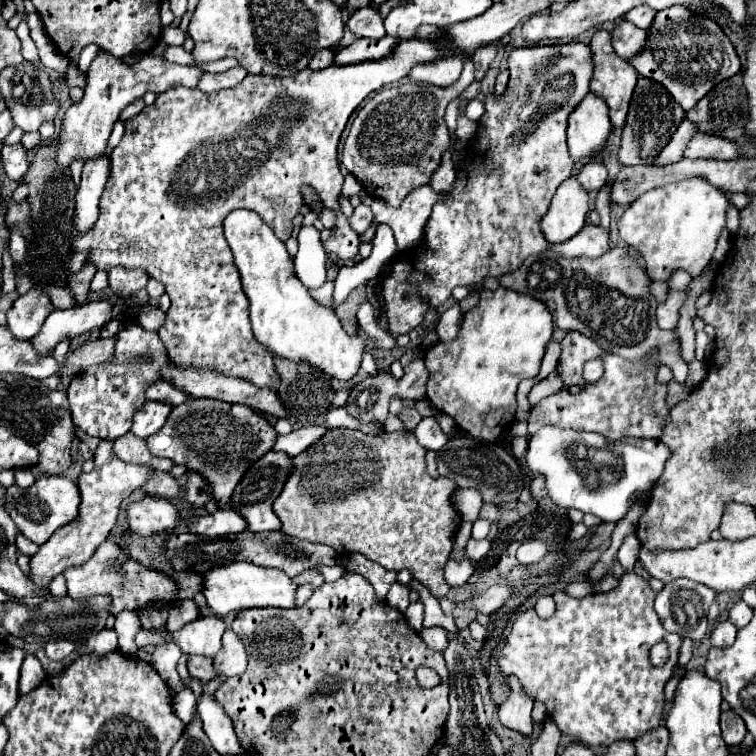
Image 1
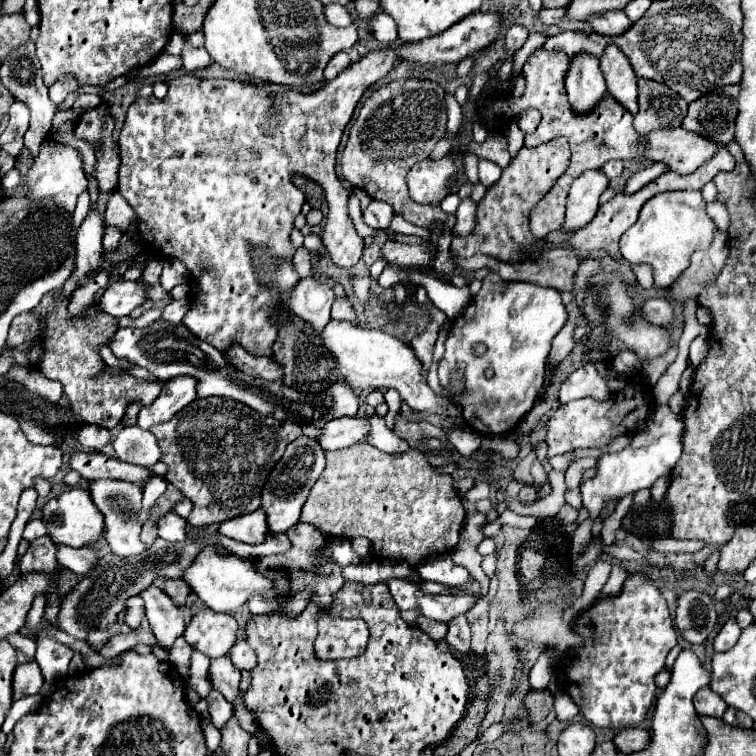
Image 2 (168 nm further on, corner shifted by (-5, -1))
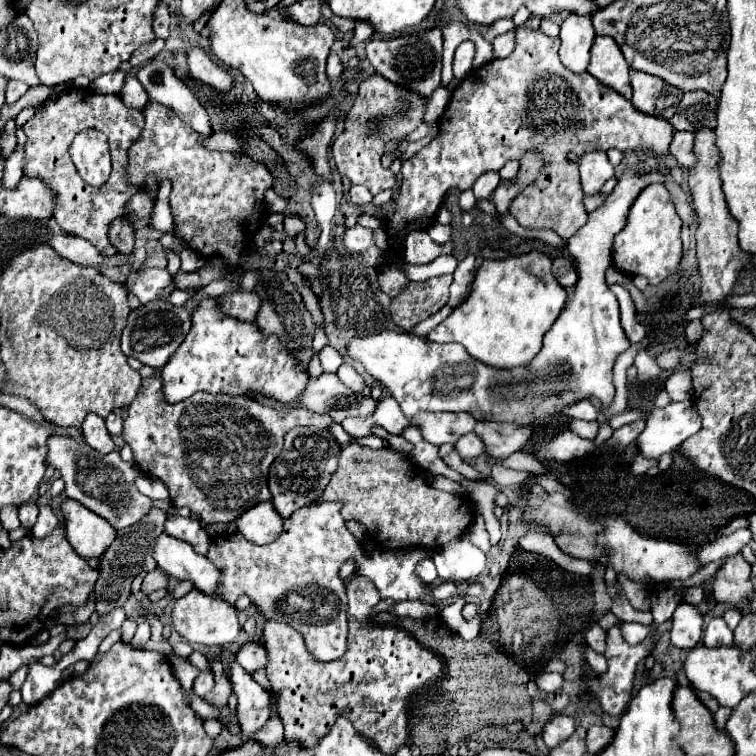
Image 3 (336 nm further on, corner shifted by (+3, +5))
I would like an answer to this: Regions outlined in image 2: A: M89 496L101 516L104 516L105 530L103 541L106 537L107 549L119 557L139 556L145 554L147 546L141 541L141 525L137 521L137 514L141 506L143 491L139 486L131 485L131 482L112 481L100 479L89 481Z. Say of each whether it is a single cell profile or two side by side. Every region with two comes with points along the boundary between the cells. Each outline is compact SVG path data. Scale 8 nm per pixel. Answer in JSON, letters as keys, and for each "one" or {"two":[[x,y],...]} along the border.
{"A":"one"}

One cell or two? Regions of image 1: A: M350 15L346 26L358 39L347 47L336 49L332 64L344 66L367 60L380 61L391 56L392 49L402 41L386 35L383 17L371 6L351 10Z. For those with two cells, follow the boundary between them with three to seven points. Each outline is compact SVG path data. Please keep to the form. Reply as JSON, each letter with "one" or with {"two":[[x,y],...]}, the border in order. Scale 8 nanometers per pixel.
{"A":{"two":[[386,35],[379,38],[358,37]]}}

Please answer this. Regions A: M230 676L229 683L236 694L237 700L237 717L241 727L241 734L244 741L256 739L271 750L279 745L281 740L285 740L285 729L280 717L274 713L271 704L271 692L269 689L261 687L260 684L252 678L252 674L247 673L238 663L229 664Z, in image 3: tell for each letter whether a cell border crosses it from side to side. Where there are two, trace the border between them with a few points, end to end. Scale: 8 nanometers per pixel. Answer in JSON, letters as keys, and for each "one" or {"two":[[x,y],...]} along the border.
{"A":{"two":[[273,712],[252,735],[254,738]]}}

